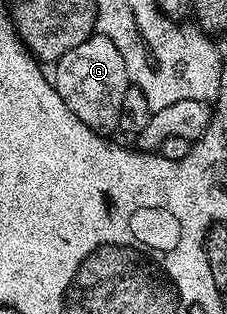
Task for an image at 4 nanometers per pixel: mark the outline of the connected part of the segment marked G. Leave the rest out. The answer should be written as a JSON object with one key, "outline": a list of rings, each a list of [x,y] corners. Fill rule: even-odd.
{"outline":[[[98,32],[92,34],[92,38],[87,38],[84,42],[76,41],[60,55],[53,66],[55,67],[53,81],[65,104],[86,126],[104,128],[103,126],[109,125],[118,116],[119,109],[123,106],[123,97],[127,94],[127,86],[129,87],[129,75],[123,57],[119,55],[118,48],[107,39],[107,35]]]}

